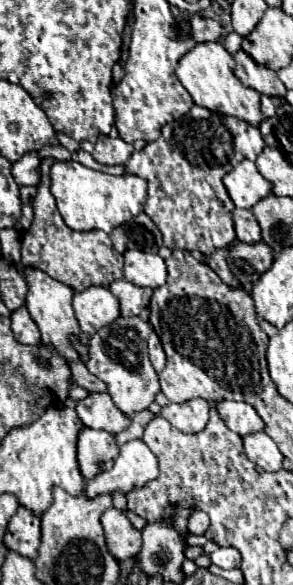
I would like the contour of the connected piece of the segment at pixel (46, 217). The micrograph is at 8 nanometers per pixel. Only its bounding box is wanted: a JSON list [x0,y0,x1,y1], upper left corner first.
[22,157,124,293]

